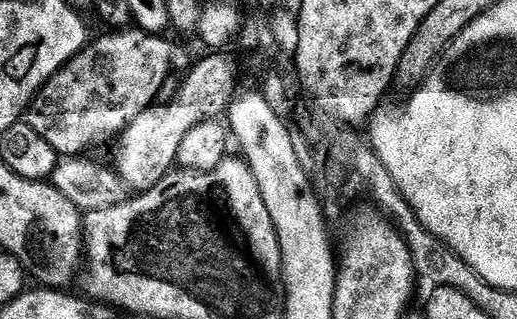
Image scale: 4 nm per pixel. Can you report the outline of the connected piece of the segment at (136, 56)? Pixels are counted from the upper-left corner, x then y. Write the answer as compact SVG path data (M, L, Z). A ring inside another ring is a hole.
M116 30L112 36L104 36L100 41L89 45L86 54L75 56L69 64L64 65L60 72L44 84L44 89L32 99L32 105L26 113L26 123L61 157L76 158L87 150L91 144L96 144L104 135L119 137L128 124L147 108L157 103L157 96L162 84L168 76L173 75L172 59L176 56L176 48L163 35L142 32L139 30Z

